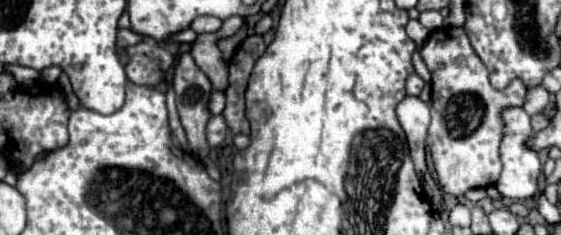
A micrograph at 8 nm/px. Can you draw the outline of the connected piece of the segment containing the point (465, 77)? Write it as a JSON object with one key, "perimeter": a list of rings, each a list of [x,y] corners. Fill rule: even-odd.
{"perimeter":[[[441,27],[433,31],[421,47],[421,55],[431,71],[433,83],[427,147],[433,157],[439,187],[461,199],[465,191],[491,187],[499,179],[499,141],[503,137],[501,111],[505,107],[521,107],[527,87],[521,81],[511,81],[503,91],[493,89],[487,67],[471,47],[463,27]]]}

